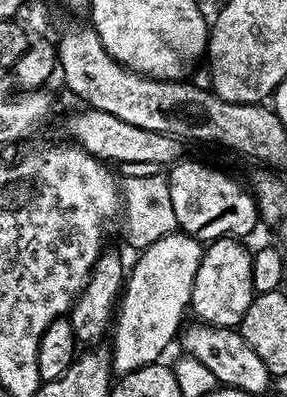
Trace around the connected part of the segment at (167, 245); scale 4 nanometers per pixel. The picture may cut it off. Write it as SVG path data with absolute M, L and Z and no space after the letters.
M174 232L161 237L155 243L140 251L136 257L137 262L132 270L126 275L122 291L120 293L115 310L115 322L111 332L113 344L109 347L109 361L112 371L116 375L131 373L140 369L144 364L156 363L162 356L163 350L170 344L171 340L178 335L183 322L183 312L191 303L192 286L203 257L204 247L202 243L187 233Z

